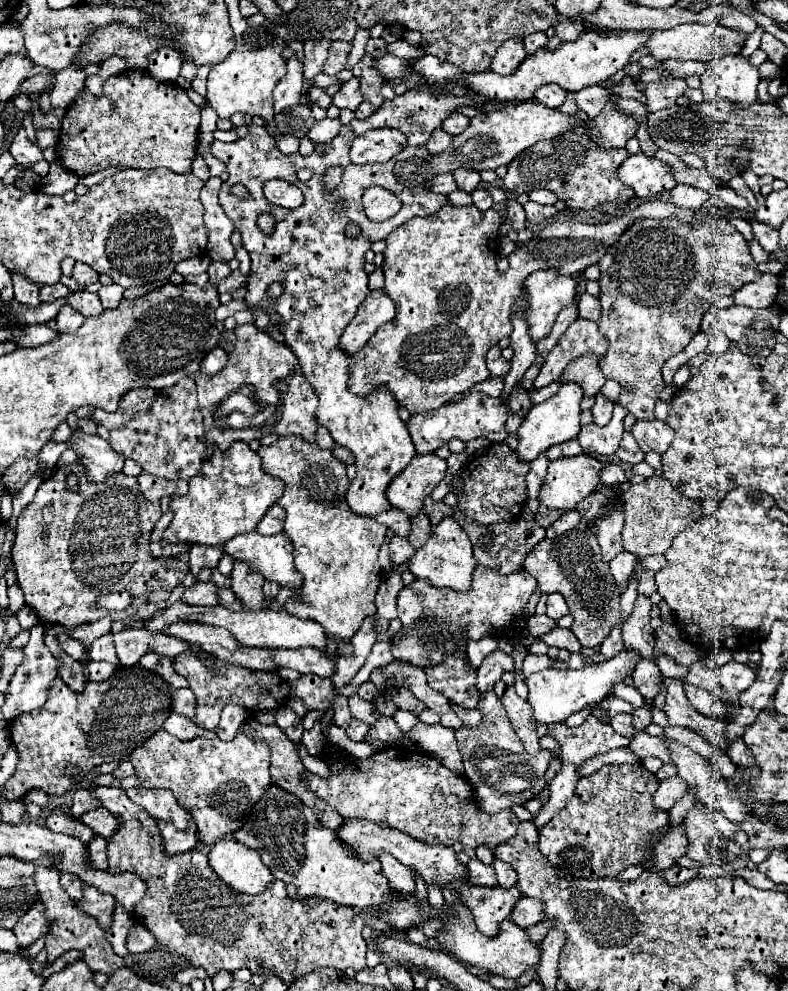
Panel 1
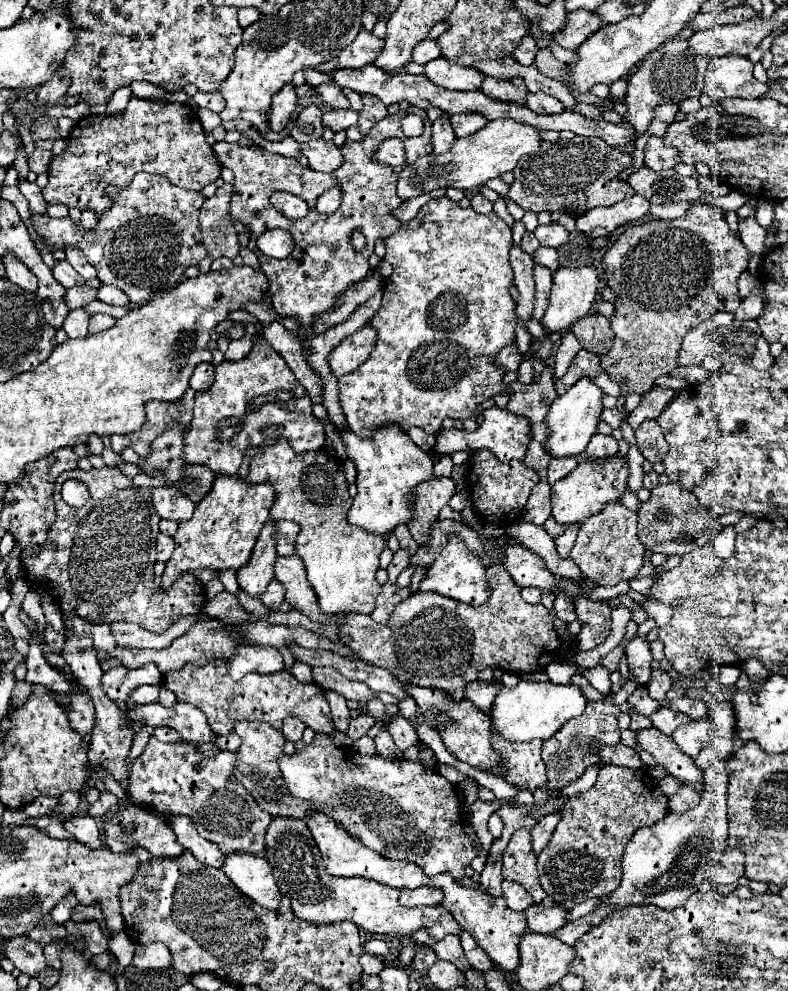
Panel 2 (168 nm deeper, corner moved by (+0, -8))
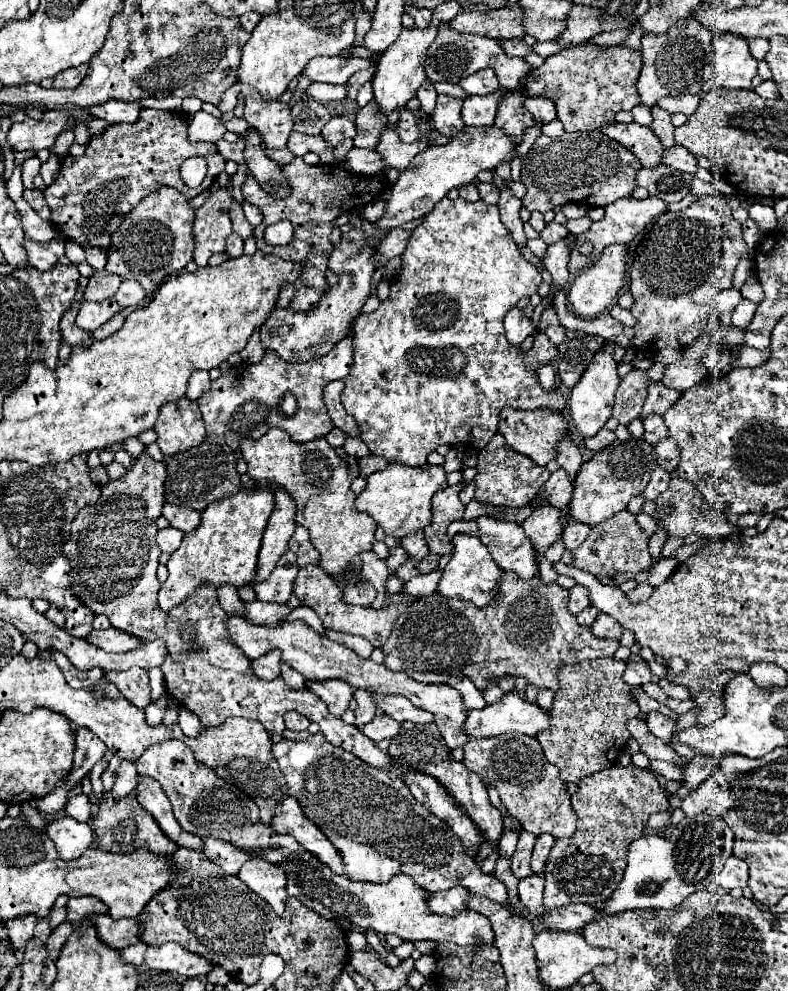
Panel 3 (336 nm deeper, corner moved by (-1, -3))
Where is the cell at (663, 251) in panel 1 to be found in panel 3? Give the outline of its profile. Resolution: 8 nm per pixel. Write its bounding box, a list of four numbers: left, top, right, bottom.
[629,195,747,357]

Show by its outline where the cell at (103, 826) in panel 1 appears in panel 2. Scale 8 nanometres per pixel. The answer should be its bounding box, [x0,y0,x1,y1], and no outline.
[64,816,102,848]

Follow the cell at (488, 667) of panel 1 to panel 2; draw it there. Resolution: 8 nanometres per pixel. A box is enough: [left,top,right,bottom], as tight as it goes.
[466,682,502,712]

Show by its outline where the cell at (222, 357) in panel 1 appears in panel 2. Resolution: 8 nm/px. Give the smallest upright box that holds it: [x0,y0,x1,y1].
[190,362,214,392]

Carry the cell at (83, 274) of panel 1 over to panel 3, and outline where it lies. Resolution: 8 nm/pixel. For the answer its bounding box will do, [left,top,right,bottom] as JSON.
[25,239,65,271]

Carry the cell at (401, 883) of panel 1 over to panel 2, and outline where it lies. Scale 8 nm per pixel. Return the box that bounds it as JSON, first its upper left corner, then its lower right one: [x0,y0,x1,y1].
[400,886,444,906]

